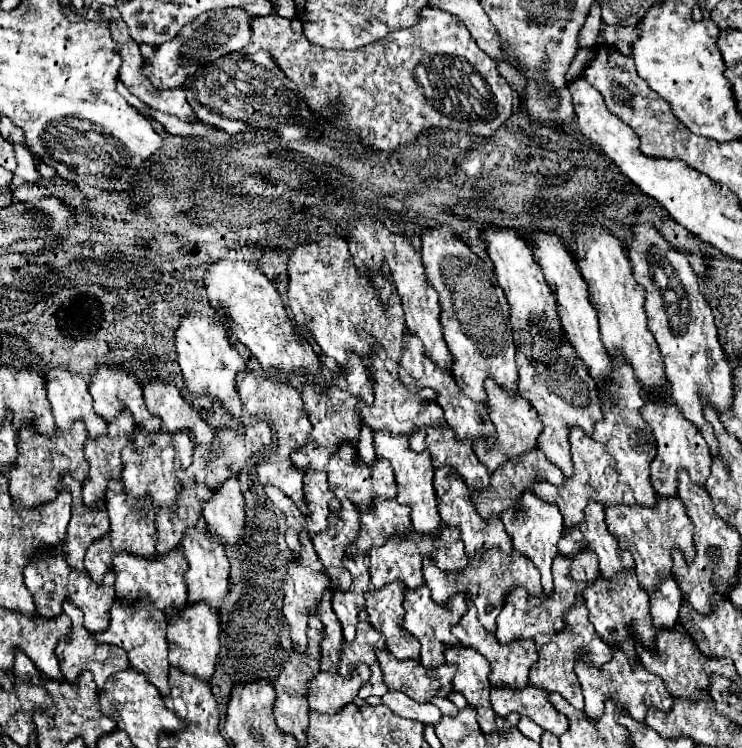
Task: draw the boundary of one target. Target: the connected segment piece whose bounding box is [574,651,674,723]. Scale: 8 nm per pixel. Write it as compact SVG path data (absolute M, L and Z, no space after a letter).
M612 653L612 661L604 665L604 669L596 669L592 665L586 665L584 661L580 661L576 665L576 675L580 679L582 685L582 693L584 693L584 713L588 715L588 719L592 723L596 723L602 715L604 715L604 701L614 701L622 711L626 711L632 719L636 719L638 723L646 721L646 713L650 707L656 707L664 713L672 711L672 703L674 699L670 697L670 693L664 689L664 683L660 681L660 677L648 673L640 663L628 663L626 657L622 653Z

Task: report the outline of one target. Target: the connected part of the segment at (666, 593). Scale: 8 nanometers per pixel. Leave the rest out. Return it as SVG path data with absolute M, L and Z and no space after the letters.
M668 577L660 587L652 589L650 593L650 613L652 613L652 625L656 631L672 629L678 619L682 593L674 581L674 577Z

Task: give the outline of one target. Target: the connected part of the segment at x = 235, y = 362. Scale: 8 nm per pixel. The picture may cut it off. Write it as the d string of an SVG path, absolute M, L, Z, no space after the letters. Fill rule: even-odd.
M188 313L186 317L182 317L180 327L176 331L176 351L188 391L194 391L196 395L210 395L228 415L240 419L242 403L236 391L236 377L246 369L246 361L232 347L228 331L224 329L224 325L220 325L220 319L202 317L200 313Z

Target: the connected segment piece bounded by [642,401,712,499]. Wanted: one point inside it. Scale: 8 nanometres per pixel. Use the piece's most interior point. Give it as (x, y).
(680, 446)

